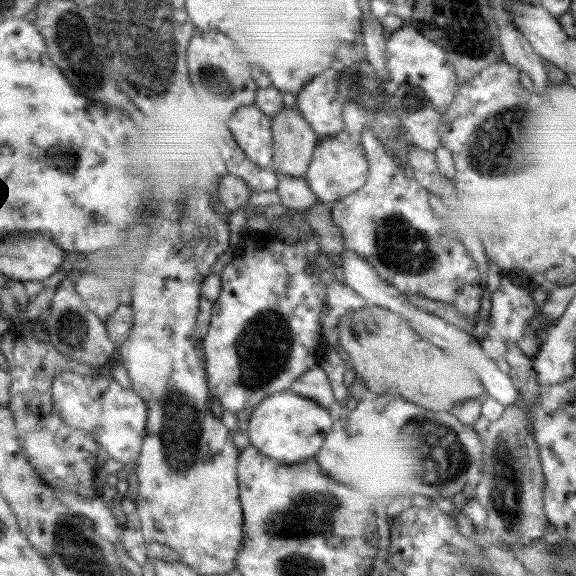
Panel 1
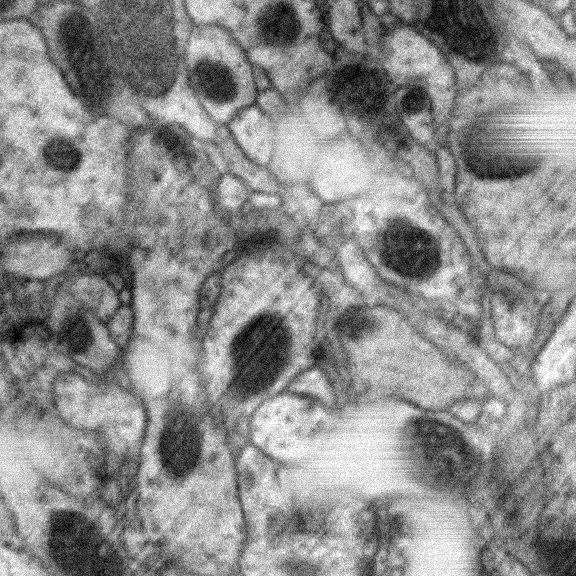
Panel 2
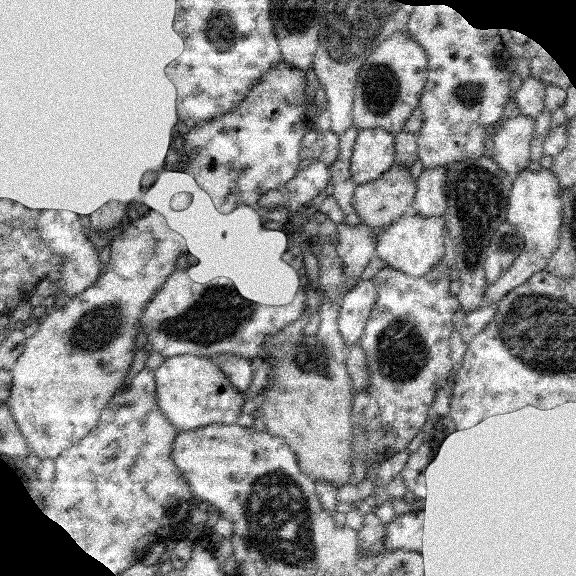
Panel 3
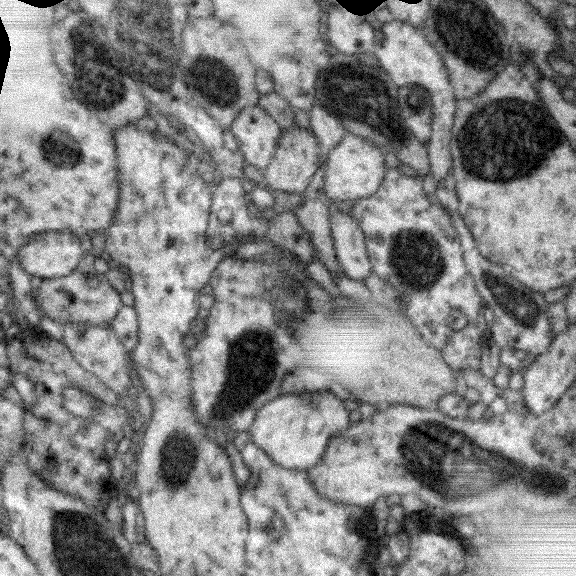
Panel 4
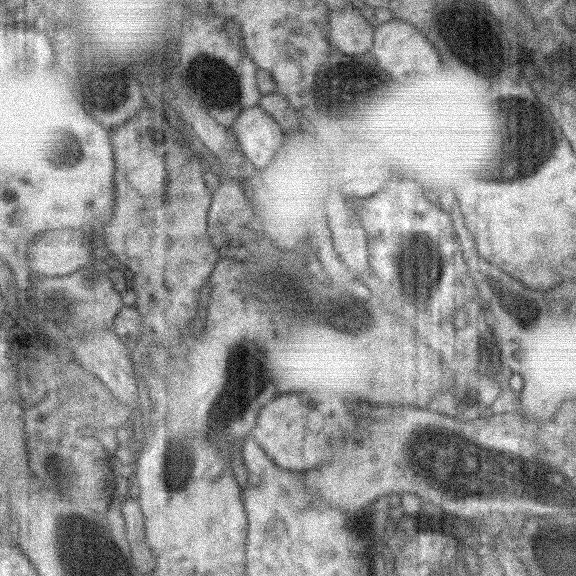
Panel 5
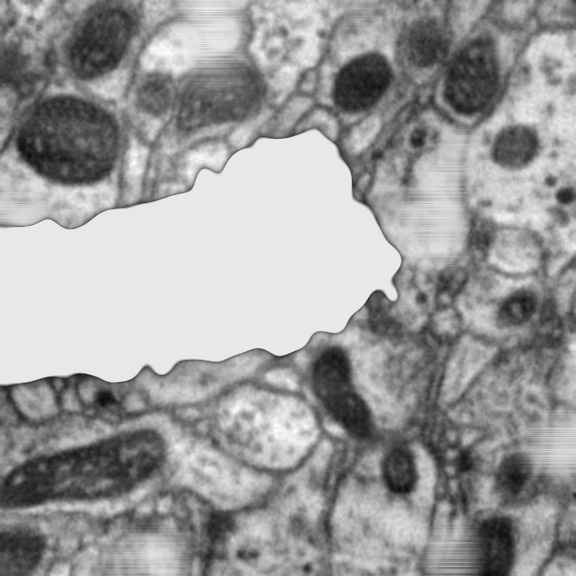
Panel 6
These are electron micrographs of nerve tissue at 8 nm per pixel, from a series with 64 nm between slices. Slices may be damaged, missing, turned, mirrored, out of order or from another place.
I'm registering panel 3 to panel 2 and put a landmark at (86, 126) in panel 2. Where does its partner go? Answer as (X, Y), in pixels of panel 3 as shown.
(257, 31)

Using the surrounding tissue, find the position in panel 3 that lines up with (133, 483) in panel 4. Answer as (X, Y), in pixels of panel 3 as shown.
(41, 319)

